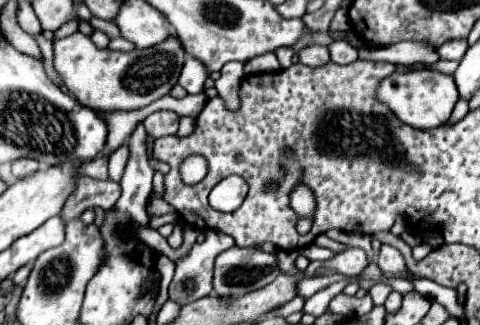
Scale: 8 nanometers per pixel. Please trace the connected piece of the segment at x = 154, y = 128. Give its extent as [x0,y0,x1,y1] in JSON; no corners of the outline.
[143,110,179,138]

